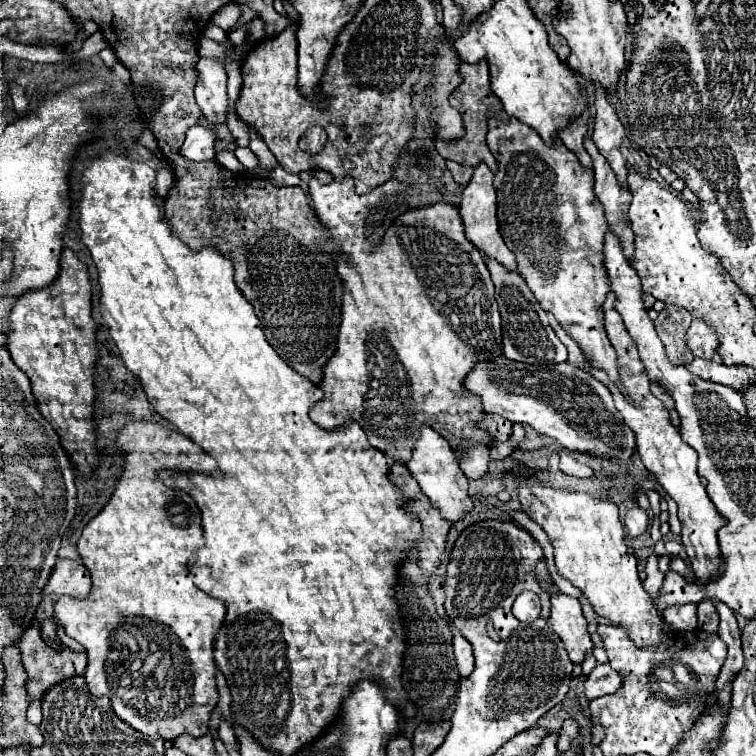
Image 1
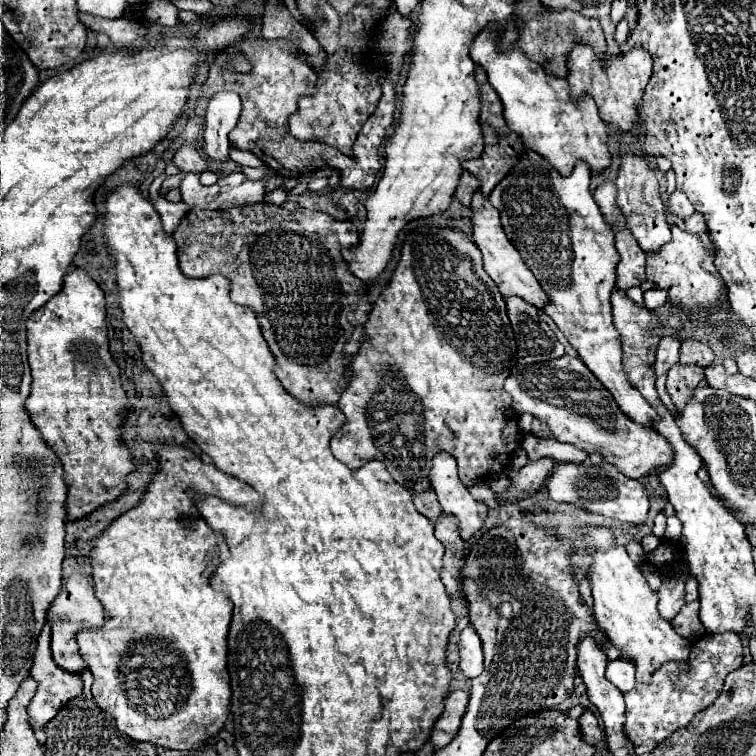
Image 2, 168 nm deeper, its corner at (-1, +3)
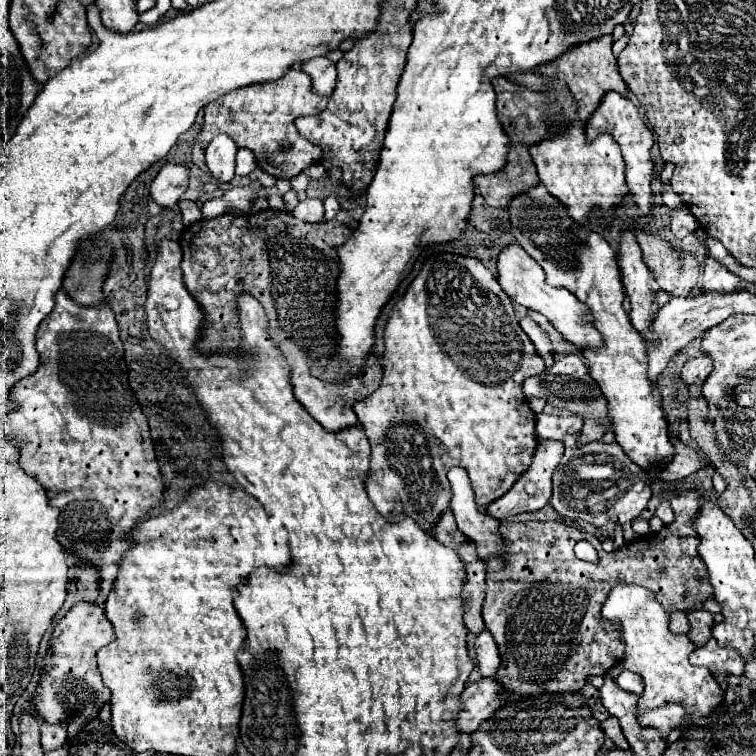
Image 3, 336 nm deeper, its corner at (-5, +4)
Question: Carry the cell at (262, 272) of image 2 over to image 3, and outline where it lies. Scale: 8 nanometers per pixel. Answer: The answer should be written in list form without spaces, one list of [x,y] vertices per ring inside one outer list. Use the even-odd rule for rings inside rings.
[[[260,211],[250,215],[230,215],[224,213],[214,219],[200,219],[184,229],[184,235],[180,239],[180,247],[184,253],[182,259],[182,273],[184,273],[184,285],[190,289],[190,293],[204,305],[208,311],[208,323],[204,325],[204,335],[200,341],[200,351],[212,353],[220,351],[222,343],[226,343],[226,337],[238,339],[236,329],[236,311],[234,311],[234,297],[236,293],[250,293],[254,295],[268,317],[268,333],[270,339],[276,343],[276,347],[282,351],[286,363],[290,365],[290,383],[294,389],[294,397],[300,401],[300,405],[328,431],[342,429],[342,425],[356,425],[356,415],[352,413],[352,405],[376,391],[376,385],[382,381],[382,367],[378,365],[376,353],[368,353],[364,359],[366,365],[360,369],[360,373],[354,373],[352,377],[338,381],[338,383],[326,383],[320,381],[310,373],[310,363],[316,361],[328,361],[336,357],[340,335],[336,329],[336,305],[338,305],[338,291],[336,283],[340,277],[340,259],[338,259],[338,245],[348,241],[352,235],[352,229],[346,223],[340,223],[336,219],[332,221],[320,221],[320,223],[304,223],[296,219],[292,213],[282,211]]]

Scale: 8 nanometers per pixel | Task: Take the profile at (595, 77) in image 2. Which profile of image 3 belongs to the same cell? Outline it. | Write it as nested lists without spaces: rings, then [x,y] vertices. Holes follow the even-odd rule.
[[[606,91],[602,95],[600,105],[596,107],[596,111],[592,113],[592,117],[586,123],[588,137],[596,137],[596,133],[604,133],[604,131],[612,133],[612,137],[620,145],[622,157],[626,161],[626,181],[628,181],[630,191],[634,193],[634,203],[640,207],[642,215],[648,215],[650,213],[650,205],[652,205],[650,179],[652,179],[652,167],[654,167],[652,161],[650,161],[650,147],[654,143],[652,129],[642,119],[640,107],[628,95],[620,95],[616,91]]]

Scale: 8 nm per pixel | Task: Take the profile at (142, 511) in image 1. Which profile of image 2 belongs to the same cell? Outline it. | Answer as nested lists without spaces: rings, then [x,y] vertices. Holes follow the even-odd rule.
[[[162,444],[158,458],[160,472],[154,474],[144,500],[114,520],[104,534],[96,538],[92,550],[94,588],[96,598],[104,606],[106,624],[102,630],[82,630],[78,634],[78,646],[94,676],[94,702],[116,720],[120,732],[136,742],[152,742],[154,746],[170,750],[202,750],[206,742],[224,728],[230,714],[226,638],[233,603],[210,586],[210,576],[216,572],[216,566],[228,558],[228,546],[224,542],[220,558],[218,534],[204,522],[196,508],[196,498],[216,496],[232,506],[260,510],[260,496],[252,486],[222,474],[214,464],[202,462],[186,446]]]

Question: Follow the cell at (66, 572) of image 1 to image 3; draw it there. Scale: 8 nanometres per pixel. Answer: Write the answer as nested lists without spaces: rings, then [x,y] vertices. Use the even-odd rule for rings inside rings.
[[[92,601],[76,603],[66,615],[58,621],[48,655],[44,659],[44,677],[36,695],[32,699],[34,709],[46,721],[68,721],[68,735],[74,737],[80,729],[80,721],[88,717],[96,717],[102,705],[110,699],[110,689],[102,683],[100,671],[96,667],[96,651],[114,641],[114,631],[110,621]]]

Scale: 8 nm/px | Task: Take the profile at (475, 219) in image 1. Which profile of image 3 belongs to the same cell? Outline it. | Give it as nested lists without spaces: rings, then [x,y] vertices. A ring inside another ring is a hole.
[[[510,243],[508,247],[504,247],[498,255],[496,261],[498,267],[498,283],[504,289],[504,293],[518,305],[538,311],[542,313],[562,335],[564,339],[568,339],[570,343],[574,343],[578,349],[584,347],[600,347],[602,345],[602,337],[600,333],[590,325],[590,315],[586,305],[580,305],[580,301],[562,287],[552,287],[546,283],[544,277],[544,269],[518,245],[518,243]]]

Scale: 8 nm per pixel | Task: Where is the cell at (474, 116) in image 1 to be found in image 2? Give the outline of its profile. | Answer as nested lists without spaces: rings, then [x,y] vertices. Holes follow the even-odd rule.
[[[476,66],[476,82],[478,82],[478,88],[482,92],[482,114],[480,114],[480,126],[482,126],[482,132],[484,132],[484,142],[486,142],[486,148],[484,148],[484,154],[476,160],[466,160],[462,162],[462,168],[472,172],[478,180],[480,180],[480,192],[484,194],[484,198],[488,198],[488,194],[496,188],[496,184],[500,180],[504,180],[504,176],[512,170],[512,166],[516,164],[516,160],[524,154],[524,146],[518,138],[516,132],[512,132],[508,128],[508,124],[504,122],[504,116],[502,116],[502,104],[500,104],[500,96],[492,90],[488,78],[486,78],[486,72],[482,70],[482,66]]]

